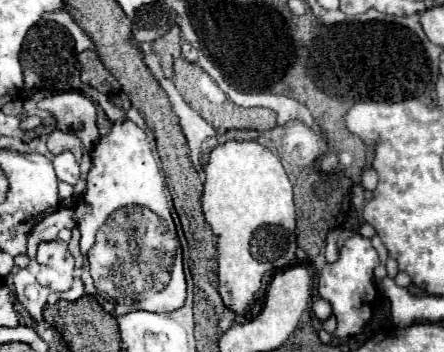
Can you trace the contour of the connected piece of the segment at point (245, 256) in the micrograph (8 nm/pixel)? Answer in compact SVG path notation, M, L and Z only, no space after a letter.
M230 140L216 146L204 170L202 210L216 238L218 290L228 308L241 311L255 300L266 272L288 268L296 258L292 184L280 158L258 142Z

